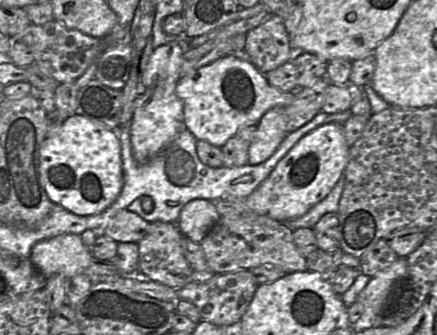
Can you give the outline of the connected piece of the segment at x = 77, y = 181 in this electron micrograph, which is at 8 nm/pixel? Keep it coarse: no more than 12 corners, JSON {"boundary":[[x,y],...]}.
{"boundary":[[66,118],[39,150],[49,200],[106,210],[123,187],[119,127]]}

